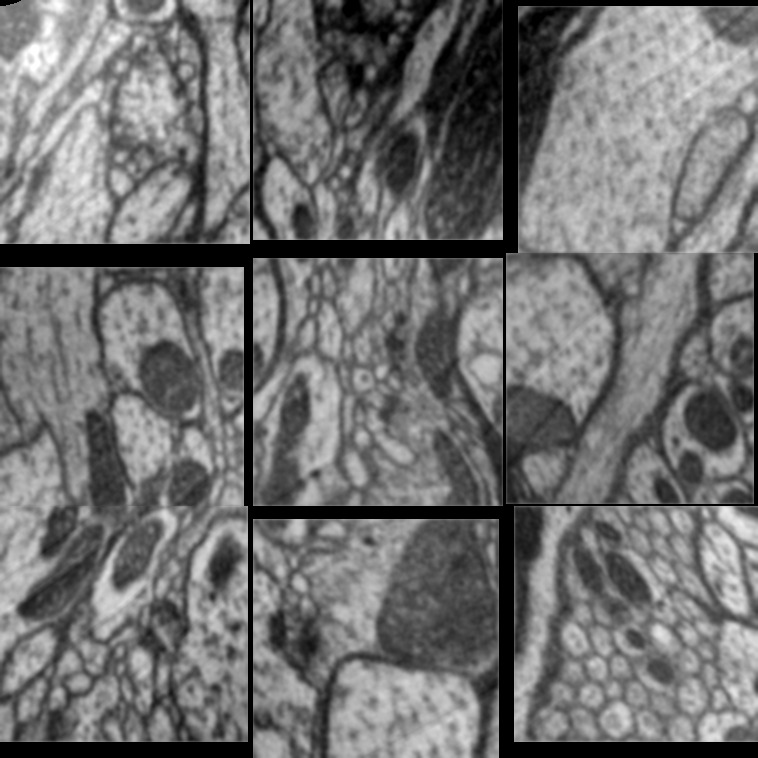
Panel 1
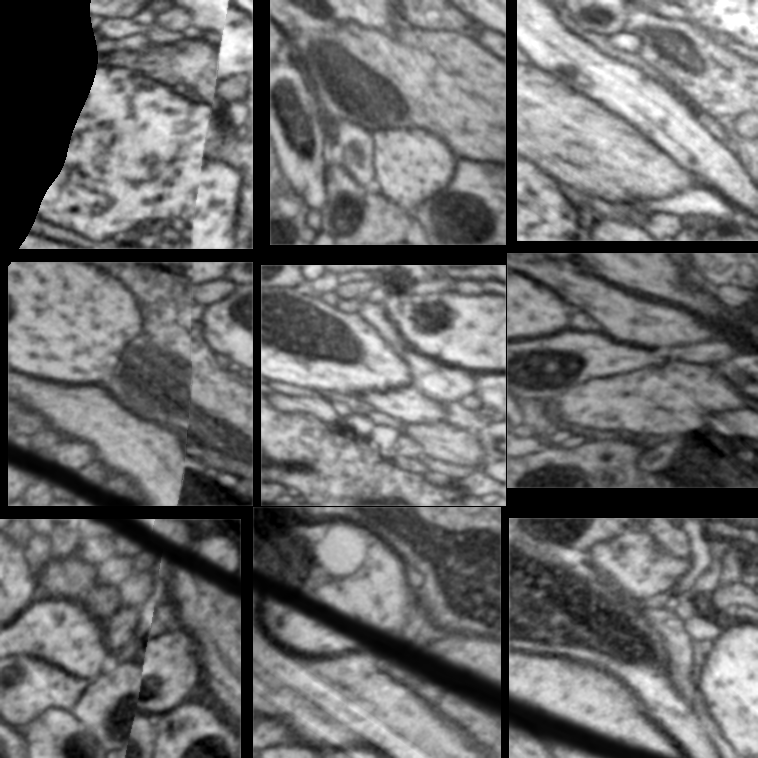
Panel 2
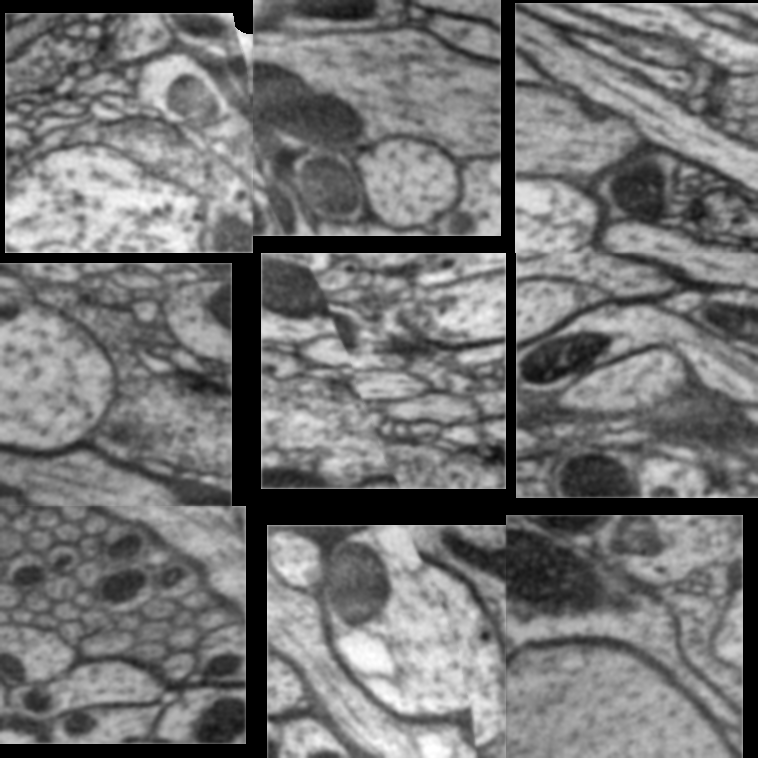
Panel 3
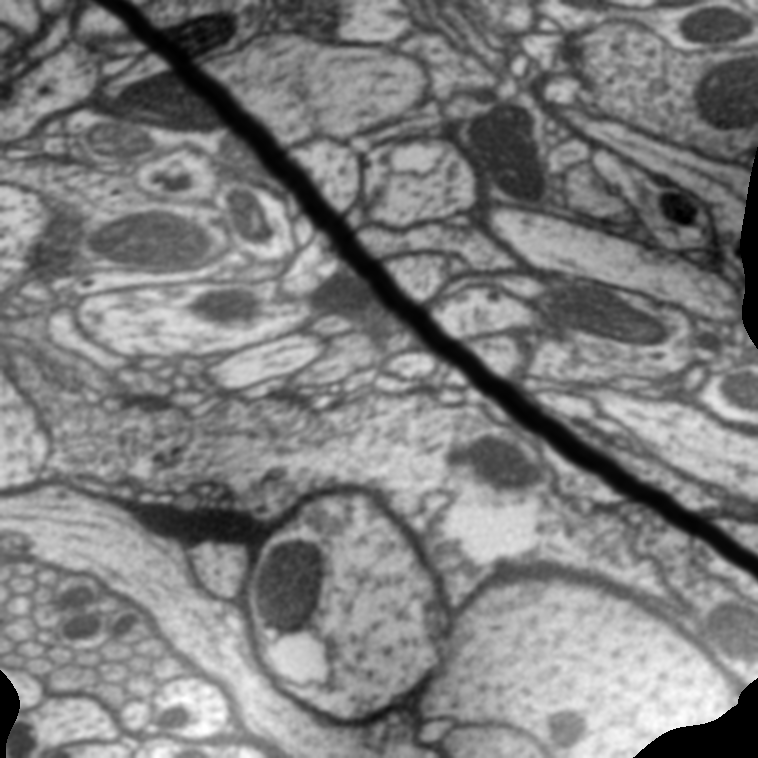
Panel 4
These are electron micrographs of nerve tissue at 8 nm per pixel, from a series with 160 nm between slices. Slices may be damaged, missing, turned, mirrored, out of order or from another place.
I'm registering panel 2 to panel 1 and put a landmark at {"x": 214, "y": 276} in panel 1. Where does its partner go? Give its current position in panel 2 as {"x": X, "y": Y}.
{"x": 540, "y": 288}

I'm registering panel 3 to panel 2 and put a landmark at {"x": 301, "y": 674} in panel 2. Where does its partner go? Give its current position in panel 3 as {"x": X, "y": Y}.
{"x": 405, "y": 722}

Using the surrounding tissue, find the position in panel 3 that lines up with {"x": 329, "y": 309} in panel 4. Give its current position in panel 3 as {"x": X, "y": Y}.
{"x": 376, "y": 355}

